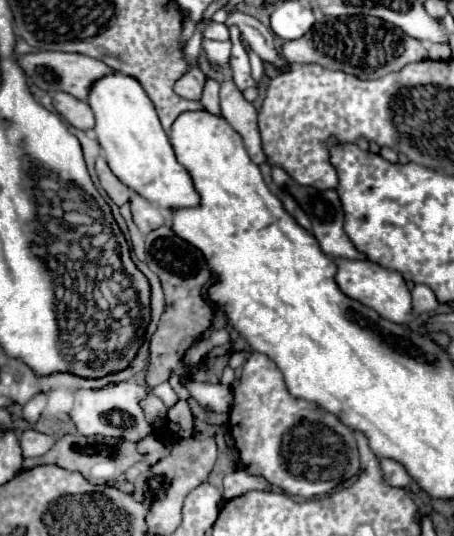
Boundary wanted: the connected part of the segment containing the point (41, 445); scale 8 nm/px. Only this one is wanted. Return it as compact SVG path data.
M25 429L21 435L21 449L25 457L41 457L45 455L45 451L49 451L49 447L53 447L55 441L57 437L39 433L35 429Z

